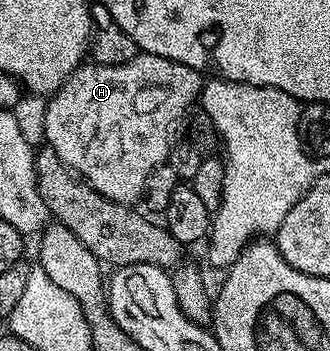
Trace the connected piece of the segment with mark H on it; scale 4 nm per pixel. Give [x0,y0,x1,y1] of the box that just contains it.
[45,53,203,204]

